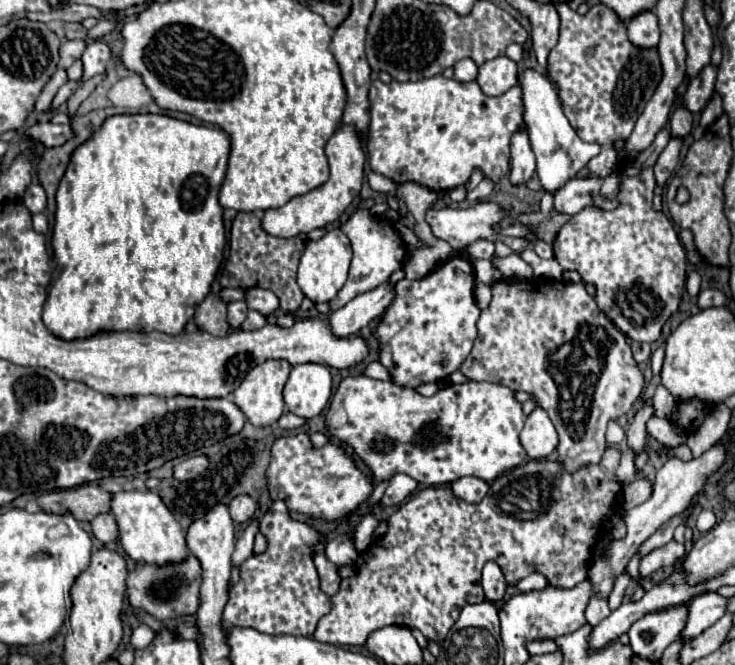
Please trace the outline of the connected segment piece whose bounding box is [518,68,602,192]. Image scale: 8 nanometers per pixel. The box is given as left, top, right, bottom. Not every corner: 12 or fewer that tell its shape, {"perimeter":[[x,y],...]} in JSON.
{"perimeter":[[518,76],[544,190],[566,184],[602,146],[584,142],[550,80]]}

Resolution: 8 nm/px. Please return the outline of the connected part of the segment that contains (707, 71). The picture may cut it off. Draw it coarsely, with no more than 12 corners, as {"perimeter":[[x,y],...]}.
{"perimeter":[[710,64],[688,84],[682,106],[698,114],[714,94]]}

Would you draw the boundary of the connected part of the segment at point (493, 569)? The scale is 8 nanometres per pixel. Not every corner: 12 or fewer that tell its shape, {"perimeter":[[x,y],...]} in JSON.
{"perimeter":[[496,562],[482,570],[486,600],[500,604],[506,594],[506,580]]}

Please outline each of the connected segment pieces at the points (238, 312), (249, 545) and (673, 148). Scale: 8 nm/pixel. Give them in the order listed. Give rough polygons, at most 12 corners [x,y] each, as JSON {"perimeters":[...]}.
{"perimeters":[[[246,302],[228,304],[228,324],[242,326],[248,314]],[[258,516],[236,542],[232,562],[236,566],[254,554]],[[672,138],[654,164],[658,186],[664,186],[680,160],[682,140]]]}

